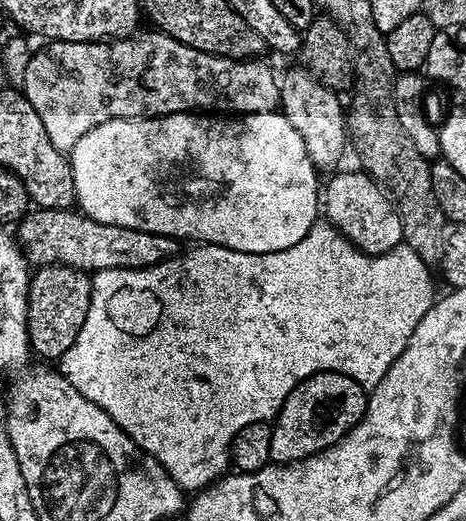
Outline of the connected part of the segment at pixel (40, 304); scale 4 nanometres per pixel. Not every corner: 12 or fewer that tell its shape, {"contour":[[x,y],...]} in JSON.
{"contour":[[39,267],[28,284],[28,344],[59,360],[78,340],[92,280]]}

